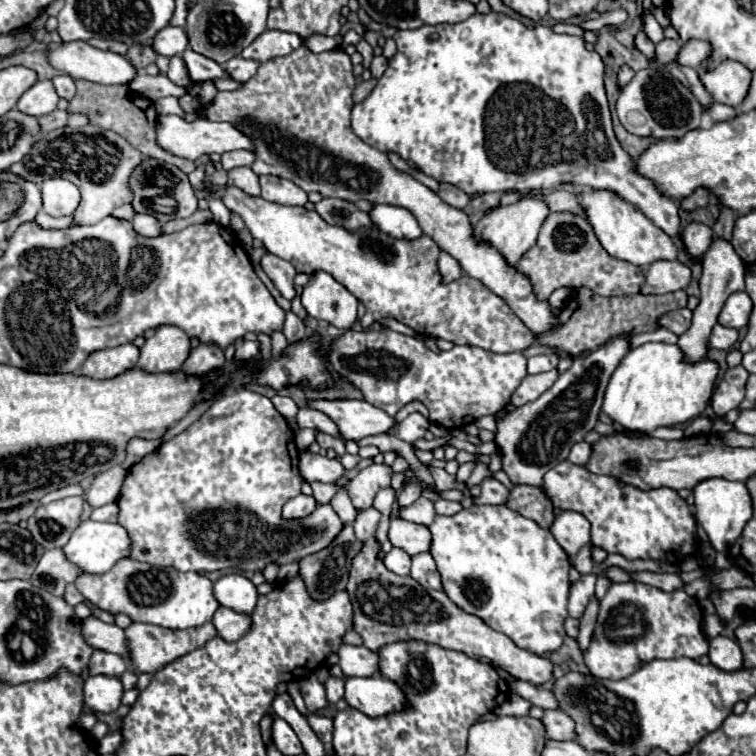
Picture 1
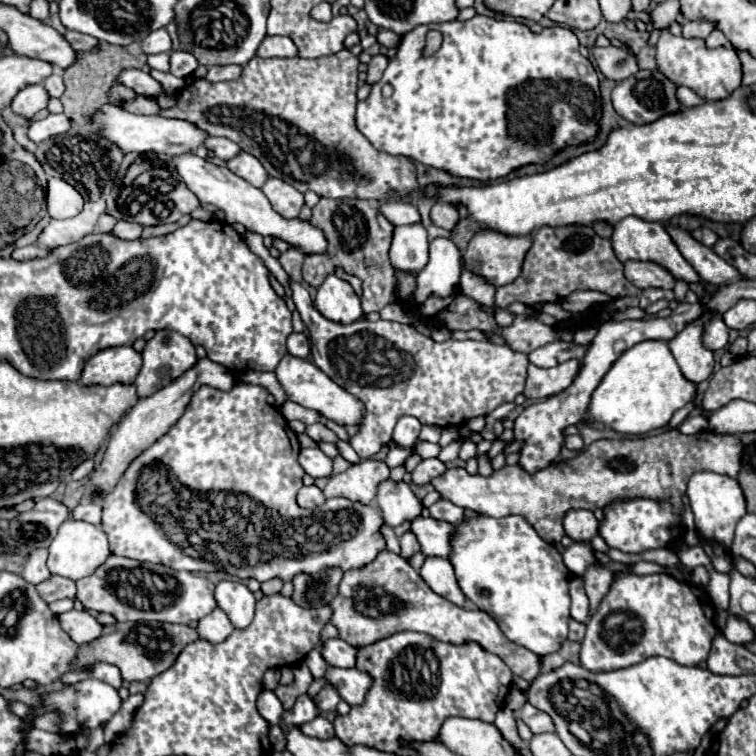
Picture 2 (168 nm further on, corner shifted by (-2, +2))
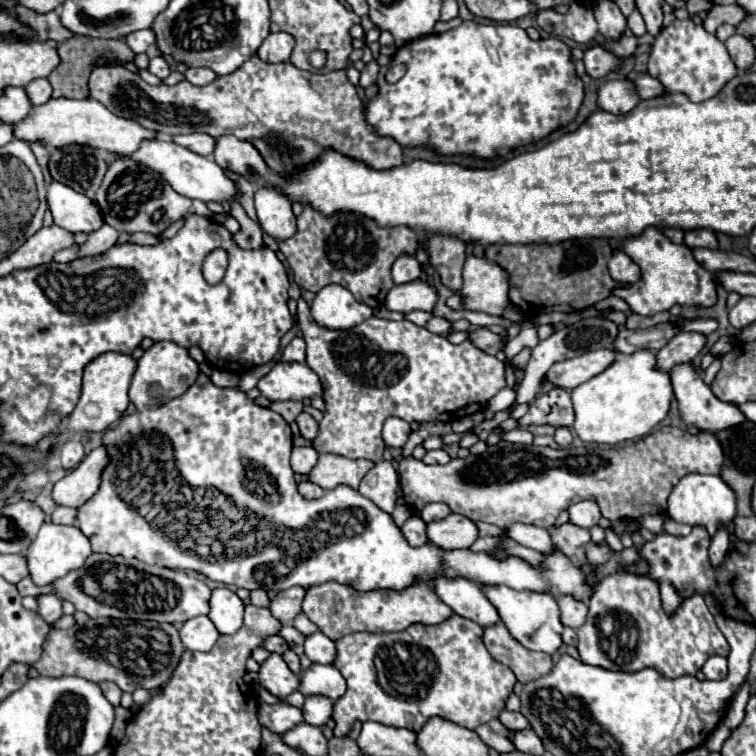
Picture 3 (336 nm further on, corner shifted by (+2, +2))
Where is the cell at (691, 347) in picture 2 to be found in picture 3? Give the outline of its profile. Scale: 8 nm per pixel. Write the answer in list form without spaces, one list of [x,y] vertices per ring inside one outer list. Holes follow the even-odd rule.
[[[679,363],[671,369],[671,381],[673,381],[673,391],[675,391],[675,397],[679,401],[679,411],[681,411],[681,417],[685,423],[689,425],[695,425],[697,429],[701,431],[709,431],[709,433],[717,433],[717,431],[723,431],[723,429],[729,429],[729,427],[735,427],[735,425],[741,425],[745,423],[745,415],[741,413],[741,409],[733,403],[723,403],[719,401],[711,389],[701,381],[701,375],[699,371],[693,367],[693,363]]]

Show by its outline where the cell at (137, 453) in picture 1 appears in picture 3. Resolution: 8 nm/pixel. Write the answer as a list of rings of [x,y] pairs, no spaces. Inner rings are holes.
[[[107,445],[93,449],[73,471],[69,471],[53,489],[53,499],[59,505],[81,507],[87,503],[101,487],[103,469],[109,465]]]

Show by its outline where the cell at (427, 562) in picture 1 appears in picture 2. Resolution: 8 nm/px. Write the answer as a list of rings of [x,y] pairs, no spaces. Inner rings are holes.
[[[427,557],[423,567],[421,567],[421,577],[423,581],[441,597],[445,597],[447,601],[465,607],[467,605],[467,597],[461,593],[459,585],[457,585],[457,577],[453,571],[453,565],[449,559],[443,557]]]

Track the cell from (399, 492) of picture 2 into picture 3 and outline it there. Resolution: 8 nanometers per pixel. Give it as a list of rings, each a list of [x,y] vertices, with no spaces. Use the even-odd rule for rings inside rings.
[[[379,461],[361,481],[359,493],[367,495],[385,513],[393,513],[397,505],[399,475],[389,461]]]

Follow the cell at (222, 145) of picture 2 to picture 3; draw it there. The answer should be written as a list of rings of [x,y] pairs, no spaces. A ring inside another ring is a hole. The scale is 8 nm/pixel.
[[[191,133],[191,135],[177,135],[173,137],[173,141],[177,145],[183,145],[187,149],[191,149],[193,153],[199,153],[199,155],[213,155],[215,151],[215,145],[217,141],[205,133]]]

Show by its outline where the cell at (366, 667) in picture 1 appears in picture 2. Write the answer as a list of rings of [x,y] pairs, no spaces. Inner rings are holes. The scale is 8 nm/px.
[[[327,639],[321,647],[321,655],[333,667],[353,667],[357,659],[357,649],[341,639]]]

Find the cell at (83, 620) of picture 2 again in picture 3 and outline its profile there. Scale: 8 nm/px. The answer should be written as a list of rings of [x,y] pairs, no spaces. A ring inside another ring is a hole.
[[[45,595],[45,597],[37,597],[39,601],[39,615],[53,625],[57,619],[63,617],[63,607],[61,607],[61,599],[55,595]]]

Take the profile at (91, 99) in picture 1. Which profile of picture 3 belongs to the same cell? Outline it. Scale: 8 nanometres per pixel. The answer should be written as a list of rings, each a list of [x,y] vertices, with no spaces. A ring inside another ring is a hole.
[[[75,35],[73,39],[59,43],[57,51],[59,51],[61,63],[51,71],[49,81],[53,85],[53,97],[67,97],[67,99],[89,99],[87,81],[91,71],[97,67],[99,57],[107,55],[107,59],[111,61],[107,65],[125,65],[135,59],[135,53],[129,49],[125,41],[105,41],[105,39],[85,37],[85,35]]]

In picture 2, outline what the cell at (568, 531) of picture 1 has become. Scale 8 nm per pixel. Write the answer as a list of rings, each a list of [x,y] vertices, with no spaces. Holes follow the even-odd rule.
[[[571,509],[563,519],[563,527],[573,541],[591,541],[597,535],[599,521],[595,519],[593,511]]]

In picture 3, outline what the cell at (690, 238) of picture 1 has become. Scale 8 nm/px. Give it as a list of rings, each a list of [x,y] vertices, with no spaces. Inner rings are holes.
[[[693,229],[685,233],[685,245],[689,249],[697,249],[697,247],[717,249],[717,239],[715,239],[715,233],[709,229]]]

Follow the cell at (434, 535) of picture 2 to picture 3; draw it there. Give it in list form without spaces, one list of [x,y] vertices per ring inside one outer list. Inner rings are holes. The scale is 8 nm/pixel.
[[[451,513],[441,521],[427,523],[427,539],[443,551],[467,549],[477,539],[477,527],[467,517]]]

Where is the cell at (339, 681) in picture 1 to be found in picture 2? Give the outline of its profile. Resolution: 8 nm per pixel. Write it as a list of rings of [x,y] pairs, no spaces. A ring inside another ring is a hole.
[[[325,685],[317,695],[315,695],[315,705],[317,705],[317,709],[319,709],[319,715],[327,715],[329,711],[335,711],[335,707],[337,707],[337,703],[341,701],[341,697],[337,695],[337,691],[333,689],[333,687],[329,687],[329,685]]]

